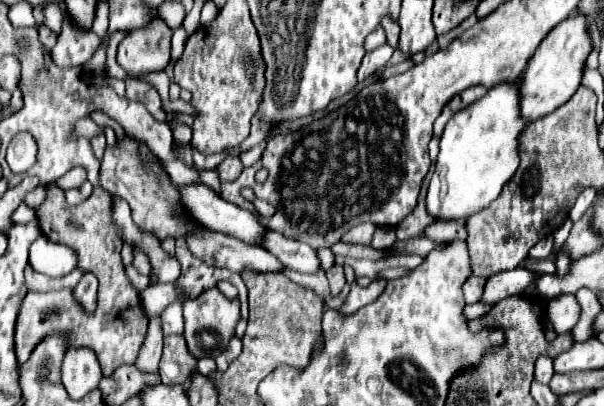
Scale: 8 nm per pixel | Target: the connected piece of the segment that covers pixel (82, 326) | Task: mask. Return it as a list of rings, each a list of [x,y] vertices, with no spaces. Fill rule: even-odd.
[[[58,187],[48,189],[46,201],[38,209],[38,222],[42,233],[50,241],[66,243],[78,253],[78,267],[84,271],[90,271],[98,277],[98,307],[94,315],[84,315],[84,311],[76,305],[76,301],[70,297],[70,291],[58,291],[58,293],[28,293],[24,297],[24,303],[20,307],[20,315],[16,321],[16,357],[22,365],[36,343],[40,343],[42,337],[46,337],[52,331],[64,331],[70,339],[72,347],[90,347],[96,351],[98,361],[102,365],[102,373],[110,375],[116,367],[124,363],[134,363],[138,349],[146,335],[148,319],[140,311],[140,297],[138,291],[130,285],[124,265],[120,259],[122,239],[116,231],[116,227],[110,221],[110,201],[112,195],[104,191],[102,187],[96,187],[92,195],[80,203],[70,207],[62,201],[64,191]]]

